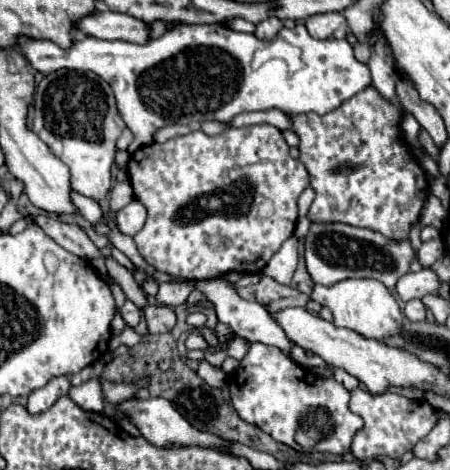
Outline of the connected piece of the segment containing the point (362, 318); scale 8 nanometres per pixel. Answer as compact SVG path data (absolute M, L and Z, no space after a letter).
M351 279L341 281L333 287L315 285L311 299L319 301L321 305L327 305L333 311L333 323L343 329L351 329L367 339L387 339L403 331L403 315L401 309L393 297L393 293L381 283L371 279Z

